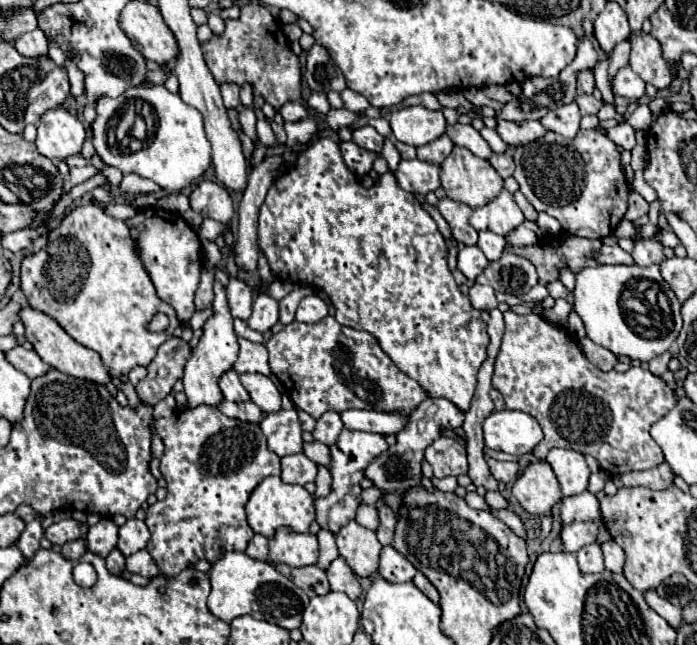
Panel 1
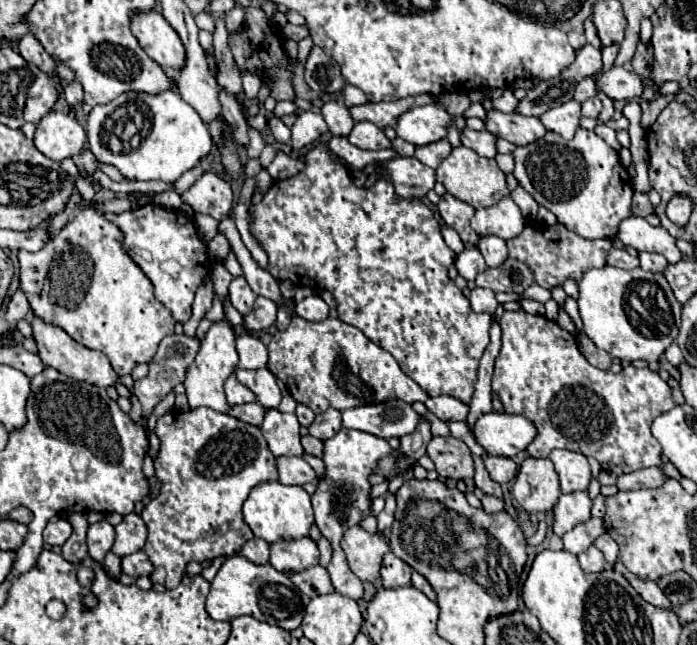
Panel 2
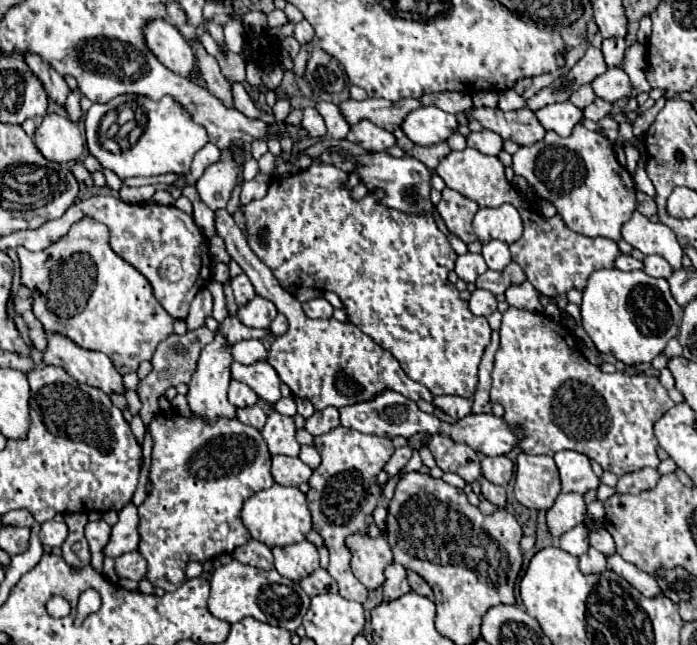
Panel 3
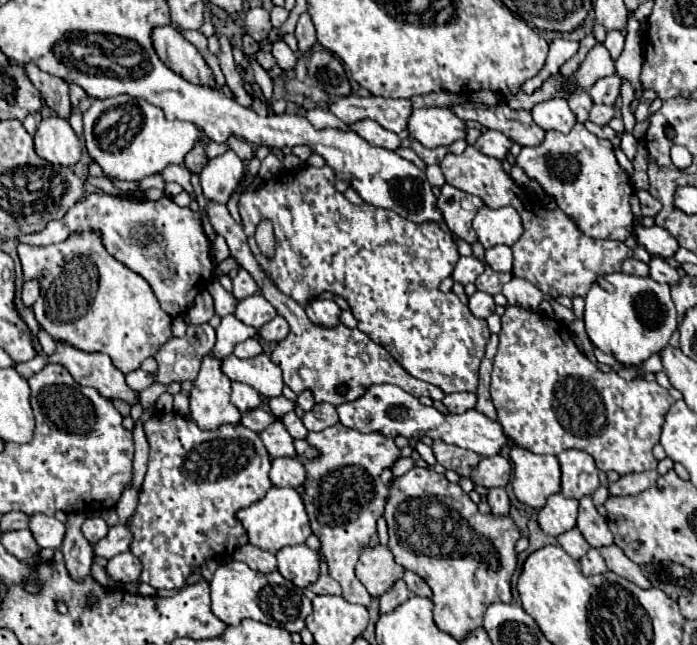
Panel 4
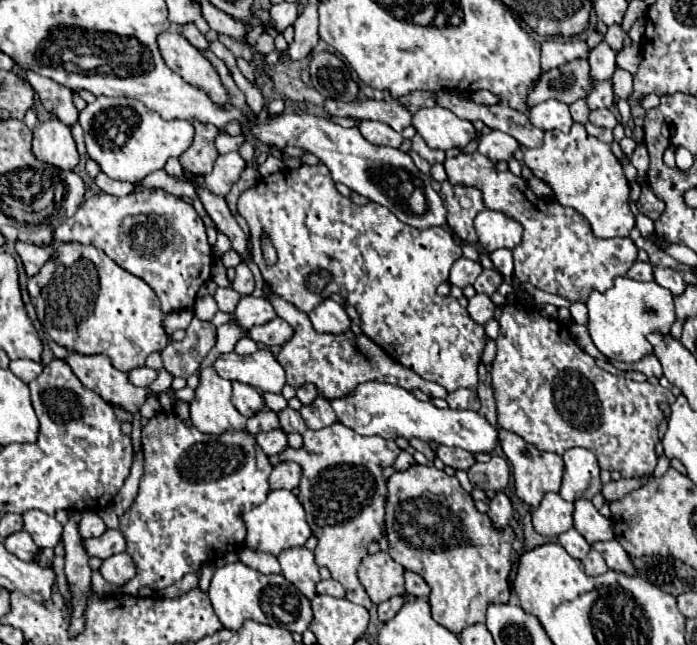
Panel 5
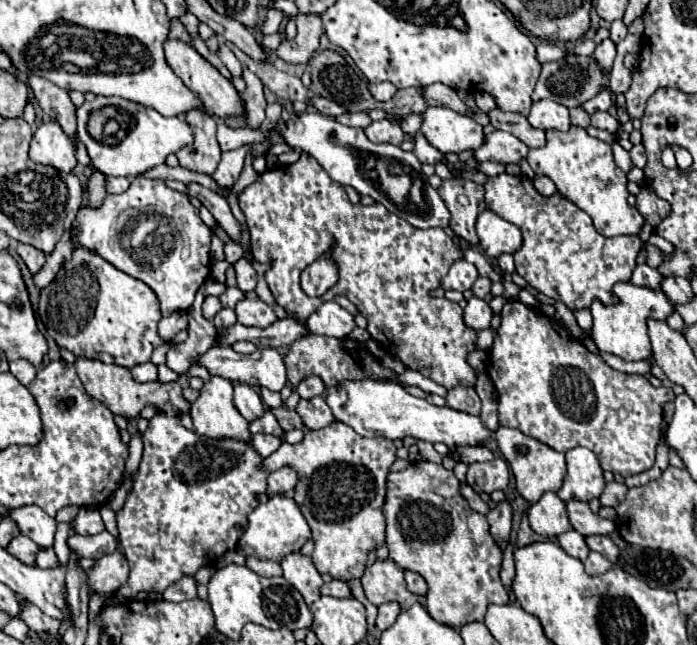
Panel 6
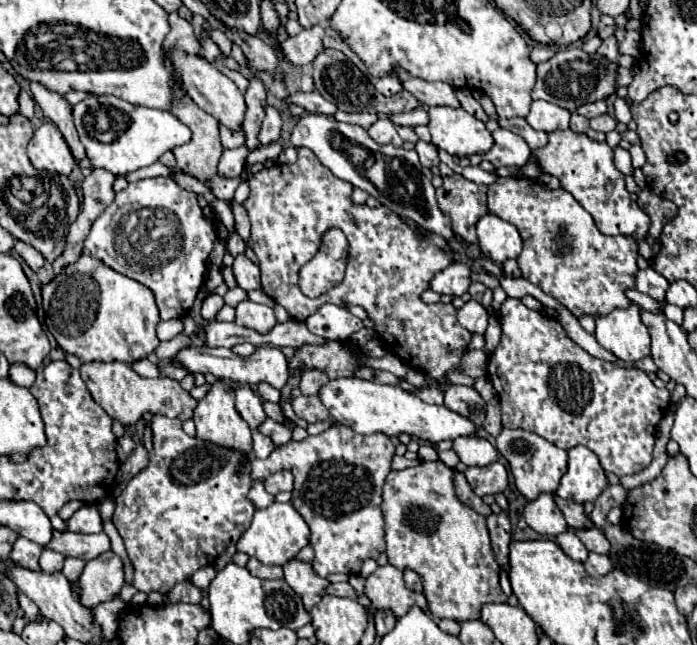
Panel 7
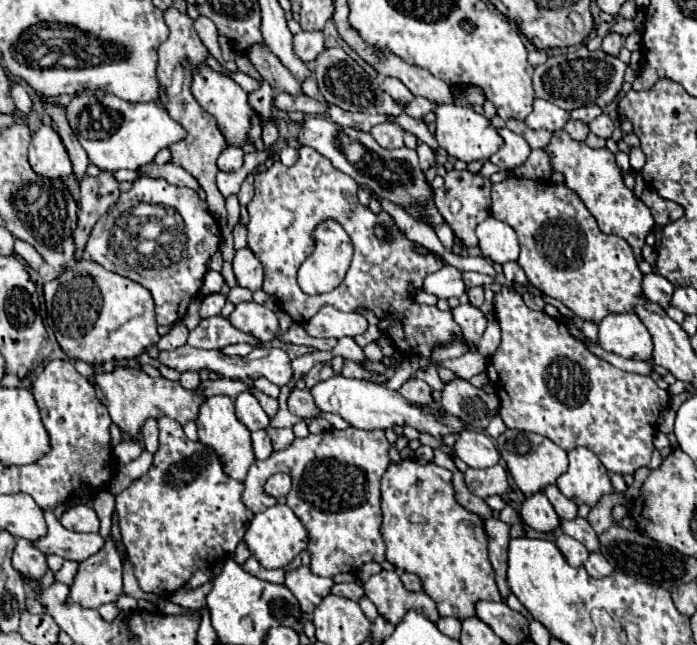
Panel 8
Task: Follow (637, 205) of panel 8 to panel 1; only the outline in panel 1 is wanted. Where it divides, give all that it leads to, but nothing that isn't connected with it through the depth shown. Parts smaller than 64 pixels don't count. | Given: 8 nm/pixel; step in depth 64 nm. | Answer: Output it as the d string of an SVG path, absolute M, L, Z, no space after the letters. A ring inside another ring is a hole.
M578 130L574 140L568 140L556 132L546 132L546 136L542 136L540 140L518 146L514 150L514 162L514 178L520 184L522 194L532 202L538 212L554 216L562 224L562 230L568 234L576 234L582 238L606 238L616 230L616 226L624 218L624 212L628 210L630 186L620 166L620 152L610 138L596 130Z

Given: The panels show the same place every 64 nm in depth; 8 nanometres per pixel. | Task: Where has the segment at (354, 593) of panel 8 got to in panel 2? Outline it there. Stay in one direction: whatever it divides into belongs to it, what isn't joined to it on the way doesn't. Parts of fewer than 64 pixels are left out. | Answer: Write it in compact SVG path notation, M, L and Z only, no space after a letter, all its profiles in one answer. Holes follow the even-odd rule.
M312 566L312 568L304 570L302 574L290 574L290 580L310 598L334 592L328 570L322 566Z

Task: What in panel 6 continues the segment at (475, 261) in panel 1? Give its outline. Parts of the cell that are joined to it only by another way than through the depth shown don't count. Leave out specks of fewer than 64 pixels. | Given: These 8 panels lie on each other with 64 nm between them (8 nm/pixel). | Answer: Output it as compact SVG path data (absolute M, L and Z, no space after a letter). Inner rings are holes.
M458 260L458 262L454 262L450 266L450 270L444 276L444 280L440 280L440 288L464 292L464 290L472 288L472 284L474 284L476 278L478 278L476 266L470 264L470 262L466 262L466 260Z

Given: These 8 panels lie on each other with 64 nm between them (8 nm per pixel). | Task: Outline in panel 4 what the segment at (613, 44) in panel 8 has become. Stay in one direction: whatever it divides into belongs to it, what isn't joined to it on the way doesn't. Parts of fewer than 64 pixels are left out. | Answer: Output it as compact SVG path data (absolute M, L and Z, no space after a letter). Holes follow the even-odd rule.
M596 44L586 60L580 64L580 68L572 76L572 86L574 88L590 88L596 80L604 76L616 74L614 70L614 60L610 58L610 52L606 50L604 44Z

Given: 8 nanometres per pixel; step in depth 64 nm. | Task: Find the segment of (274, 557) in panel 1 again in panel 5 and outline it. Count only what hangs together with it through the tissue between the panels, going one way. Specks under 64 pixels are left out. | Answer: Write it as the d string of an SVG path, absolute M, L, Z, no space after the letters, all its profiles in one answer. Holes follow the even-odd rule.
M304 546L290 548L278 556L278 562L284 578L292 582L308 600L312 600L316 596L316 584L320 582L314 554Z

